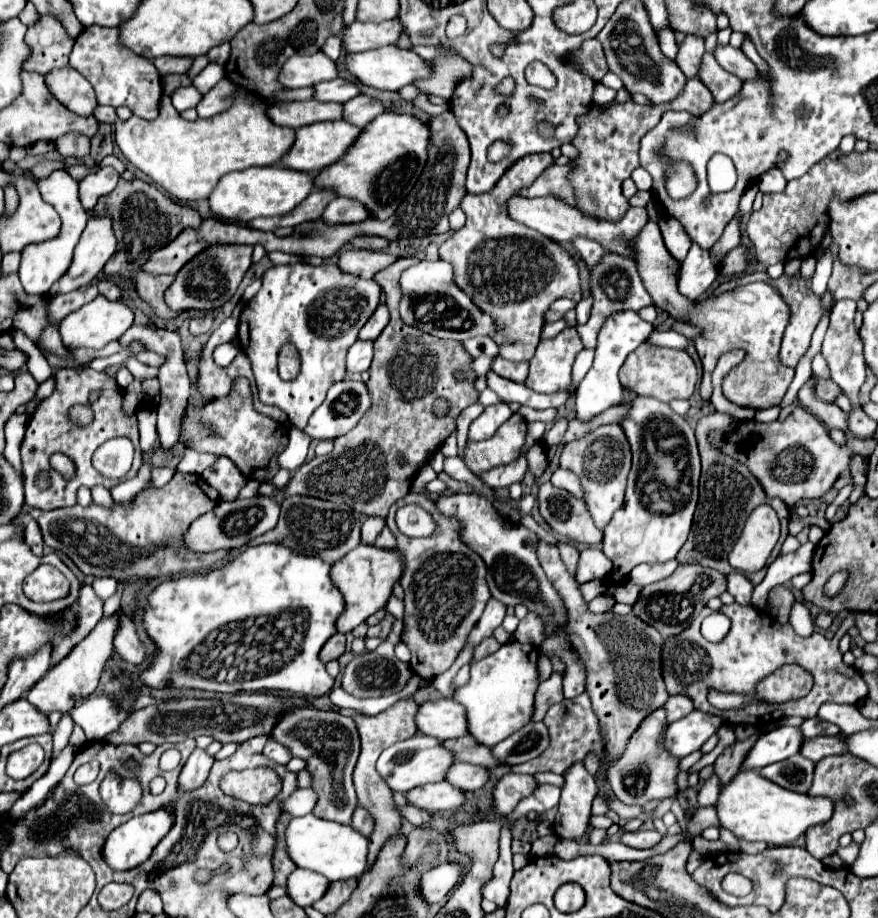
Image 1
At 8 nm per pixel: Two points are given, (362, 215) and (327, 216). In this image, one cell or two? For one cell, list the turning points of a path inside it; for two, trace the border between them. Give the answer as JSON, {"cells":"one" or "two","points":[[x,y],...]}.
{"cells":"one","points":[[344,219]]}

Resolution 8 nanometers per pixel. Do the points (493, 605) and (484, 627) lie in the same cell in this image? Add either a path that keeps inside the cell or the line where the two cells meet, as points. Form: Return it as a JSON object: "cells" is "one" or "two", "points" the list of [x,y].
{"cells":"one","points":[[491,616]]}

